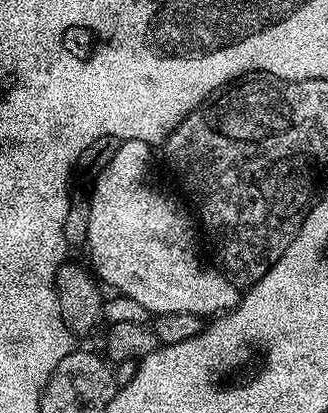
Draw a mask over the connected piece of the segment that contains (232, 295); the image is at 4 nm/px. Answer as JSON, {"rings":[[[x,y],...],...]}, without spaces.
{"rings":[[[141,140],[119,141],[114,158],[106,162],[106,170],[102,170],[102,174],[98,174],[98,178],[91,185],[86,241],[86,249],[88,248],[89,254],[92,255],[91,267],[105,285],[108,283],[110,287],[116,288],[112,290],[119,295],[129,296],[140,302],[150,314],[177,312],[194,314],[201,318],[223,314],[239,304],[241,289],[233,284],[219,267],[211,263],[208,265],[200,257],[200,244],[196,241],[197,225],[189,209],[184,209],[170,193],[164,192],[163,186],[156,181],[156,172],[152,169],[152,152],[153,145]]]}

